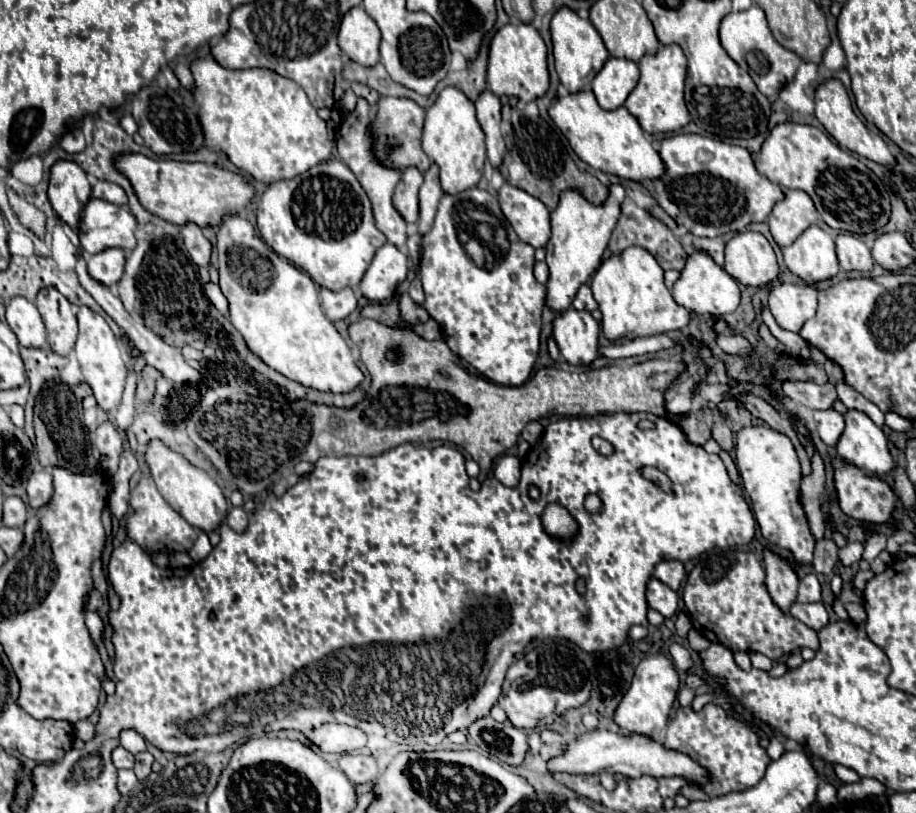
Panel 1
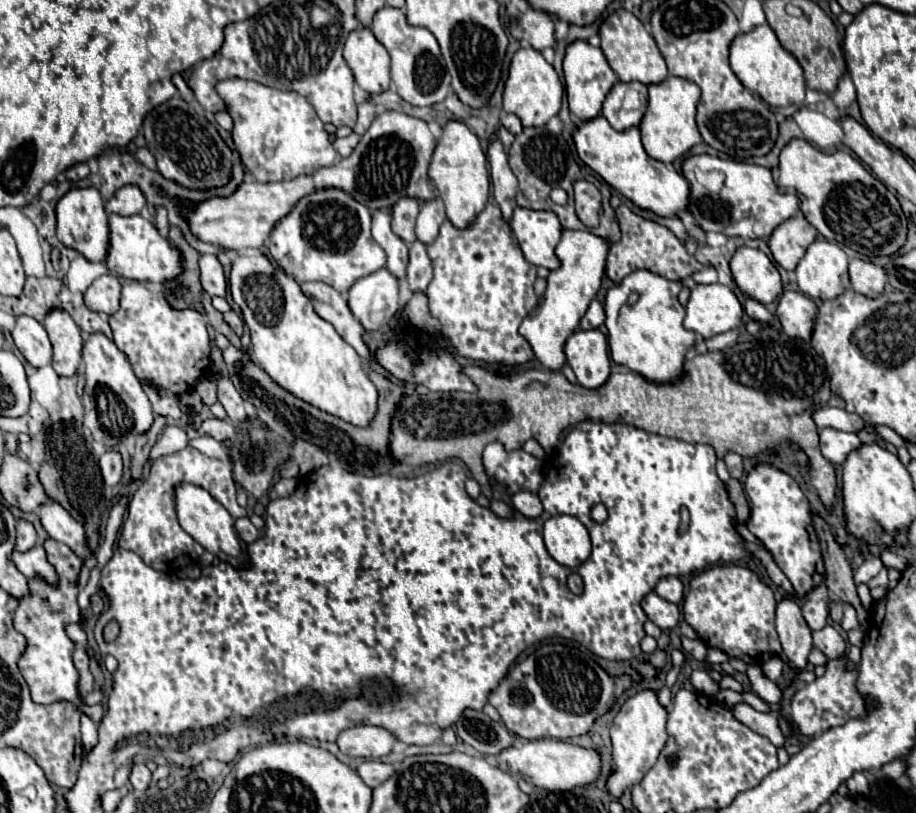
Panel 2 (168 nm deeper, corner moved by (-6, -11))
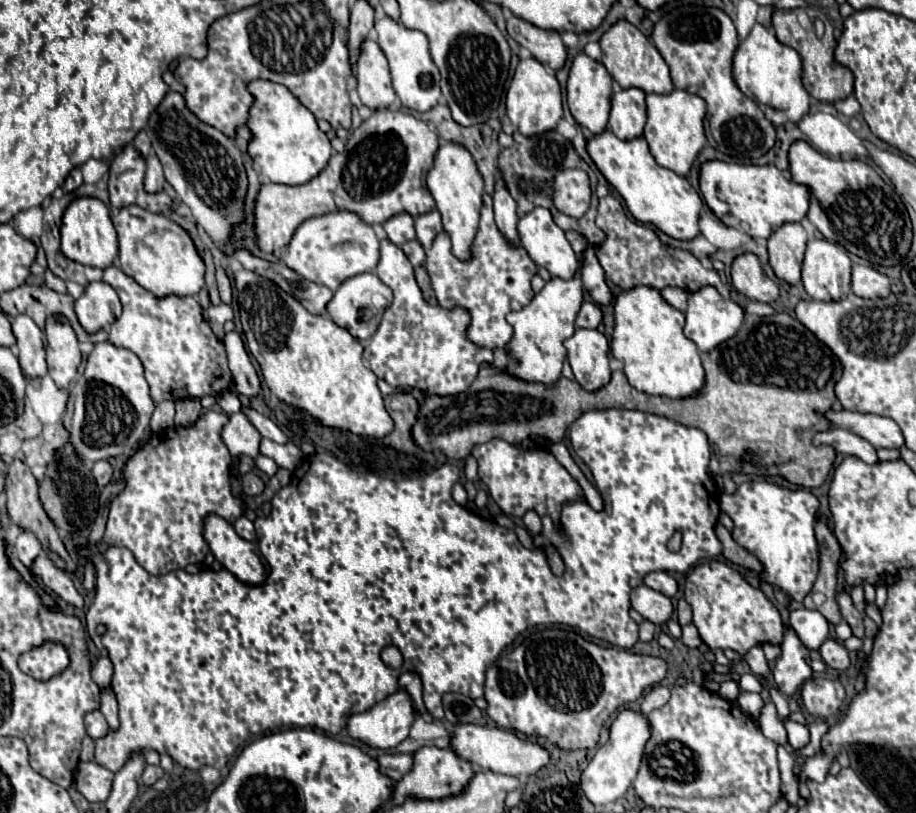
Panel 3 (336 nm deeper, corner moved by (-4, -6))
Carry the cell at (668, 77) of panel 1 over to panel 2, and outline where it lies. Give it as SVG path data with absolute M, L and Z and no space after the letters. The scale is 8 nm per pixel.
M669 76L665 82L649 86L649 106L641 120L639 130L643 136L643 148L651 158L671 164L703 140L695 124L695 108L697 108L699 96L701 96L701 90L699 86L695 86L695 82L689 82L677 76Z

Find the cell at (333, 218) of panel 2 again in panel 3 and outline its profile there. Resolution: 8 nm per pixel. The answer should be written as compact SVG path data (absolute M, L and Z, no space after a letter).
M333 211L319 217L305 219L293 233L281 259L301 277L337 289L345 279L371 273L379 263L379 239L371 225L367 225L353 211Z

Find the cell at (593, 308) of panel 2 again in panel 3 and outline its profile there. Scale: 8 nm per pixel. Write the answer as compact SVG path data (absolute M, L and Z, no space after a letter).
M585 301L581 305L581 311L577 313L577 321L575 321L575 327L589 327L589 329L595 329L599 323L603 321L603 313L601 313L601 307L593 301Z

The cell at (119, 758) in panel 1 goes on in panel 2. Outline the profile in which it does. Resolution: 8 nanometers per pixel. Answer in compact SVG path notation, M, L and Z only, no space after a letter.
M135 764L129 780L131 780L131 784L133 784L135 790L145 792L149 788L149 784L151 784L151 770L145 764Z

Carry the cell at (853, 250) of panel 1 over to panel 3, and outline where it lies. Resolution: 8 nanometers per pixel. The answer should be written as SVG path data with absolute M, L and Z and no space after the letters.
M853 265L851 289L855 295L863 299L881 299L891 293L889 277L867 265Z

